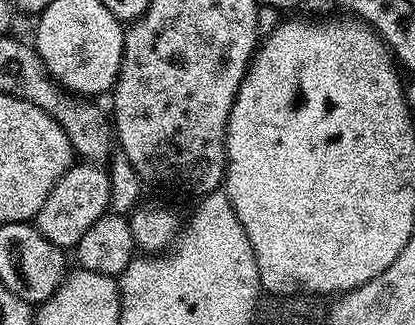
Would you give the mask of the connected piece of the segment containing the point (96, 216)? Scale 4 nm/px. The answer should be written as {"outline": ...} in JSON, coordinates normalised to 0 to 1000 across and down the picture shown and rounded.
{"outline":[[[181,498],[169,520],[125,572],[125,597],[96,634],[87,668],[87,698],[116,745],[152,769],[186,766],[193,732],[212,711],[212,695],[258,662],[265,637],[265,532],[253,514],[227,498]]]}

